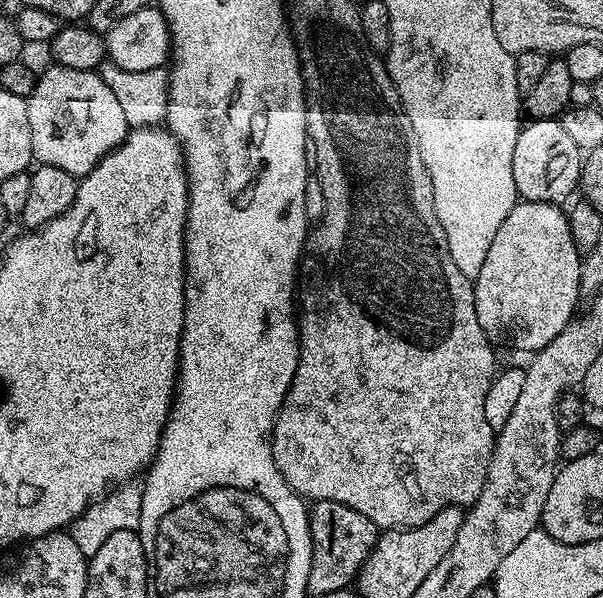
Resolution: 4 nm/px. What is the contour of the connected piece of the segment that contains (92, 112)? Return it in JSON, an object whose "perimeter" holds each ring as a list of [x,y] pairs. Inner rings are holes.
{"perimeter":[[[57,65],[49,66],[44,72],[39,72],[34,89],[27,98],[33,160],[37,164],[54,165],[54,169],[66,169],[77,177],[89,175],[98,165],[98,161],[105,159],[128,136],[130,128],[126,116],[122,113],[113,90],[95,70],[83,71]]]}

